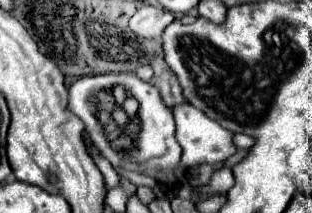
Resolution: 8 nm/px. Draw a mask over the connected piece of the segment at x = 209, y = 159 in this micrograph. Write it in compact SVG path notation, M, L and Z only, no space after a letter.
M183 102L173 108L173 114L175 114L175 122L177 122L177 142L183 148L181 162L179 162L181 170L189 170L197 164L219 164L235 154L233 132L219 126L219 122L215 122L213 118L203 114L199 108L191 106L189 102Z

